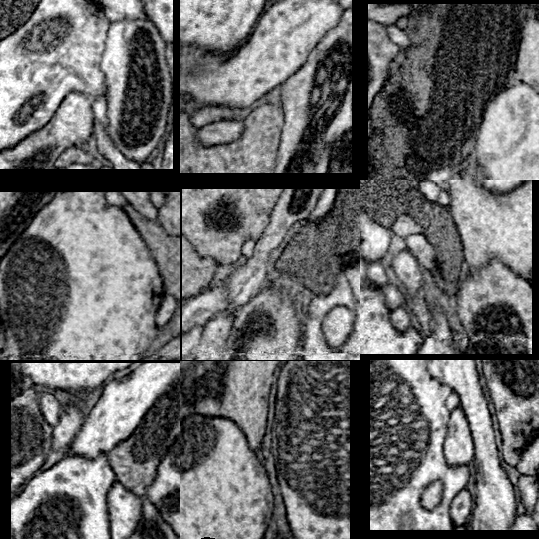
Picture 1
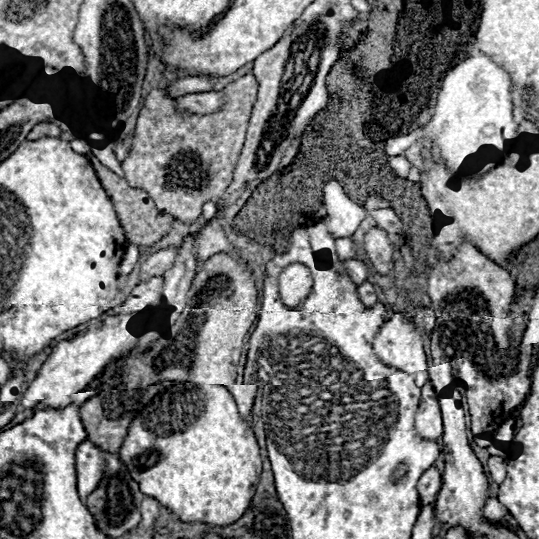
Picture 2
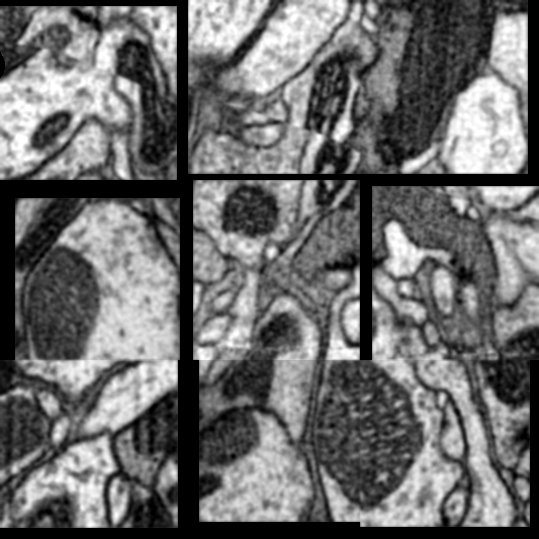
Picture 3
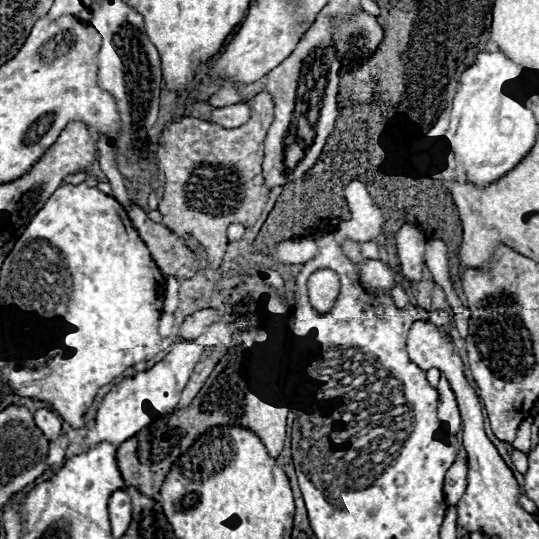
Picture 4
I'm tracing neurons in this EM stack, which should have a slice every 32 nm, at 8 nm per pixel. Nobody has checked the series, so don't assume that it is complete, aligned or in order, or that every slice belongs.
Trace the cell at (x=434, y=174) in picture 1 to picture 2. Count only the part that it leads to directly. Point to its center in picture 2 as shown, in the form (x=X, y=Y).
(x=395, y=148)

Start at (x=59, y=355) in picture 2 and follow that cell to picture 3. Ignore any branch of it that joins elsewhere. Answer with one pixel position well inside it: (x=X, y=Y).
(x=138, y=388)

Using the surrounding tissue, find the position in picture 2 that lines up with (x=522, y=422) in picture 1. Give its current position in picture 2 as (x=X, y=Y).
(x=492, y=402)

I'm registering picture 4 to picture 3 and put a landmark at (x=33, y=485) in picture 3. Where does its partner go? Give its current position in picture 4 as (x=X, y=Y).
(x=35, y=502)

